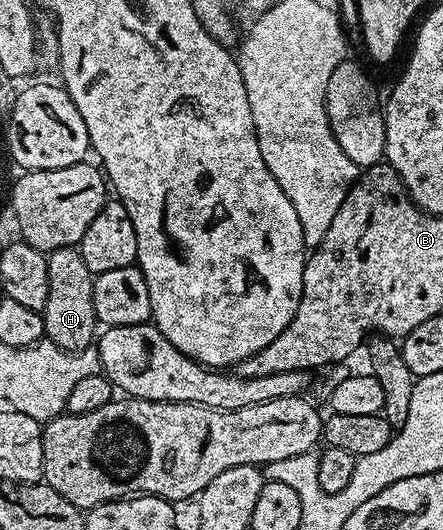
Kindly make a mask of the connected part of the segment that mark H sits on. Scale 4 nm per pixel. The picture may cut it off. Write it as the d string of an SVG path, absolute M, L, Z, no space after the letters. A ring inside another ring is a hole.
M66 246L47 254L49 272L49 300L41 312L46 341L57 344L57 348L72 352L86 351L86 346L96 341L97 323L93 312L93 284L95 279L85 268L78 249Z

